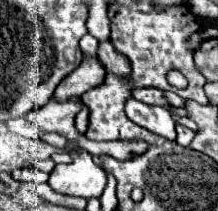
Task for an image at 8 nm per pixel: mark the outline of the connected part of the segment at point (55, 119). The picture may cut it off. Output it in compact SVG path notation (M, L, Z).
M71 97L67 101L55 101L51 99L45 107L35 109L29 113L29 121L45 131L61 133L69 139L69 143L77 143L81 149L89 151L91 155L101 155L101 149L97 149L95 141L89 141L75 129L75 115L81 111L79 97Z

